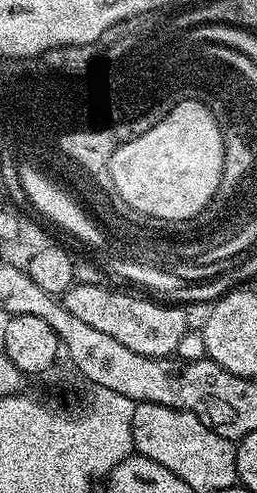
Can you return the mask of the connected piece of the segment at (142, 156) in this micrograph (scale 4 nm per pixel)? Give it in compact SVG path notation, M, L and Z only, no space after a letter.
M186 104L171 108L159 123L154 124L151 131L135 138L131 147L117 151L112 162L115 176L118 177L117 186L131 208L162 220L185 221L194 215L196 209L207 208L221 183L224 164L221 160L221 138L217 138L217 126L213 126L213 118L209 118L205 110Z

